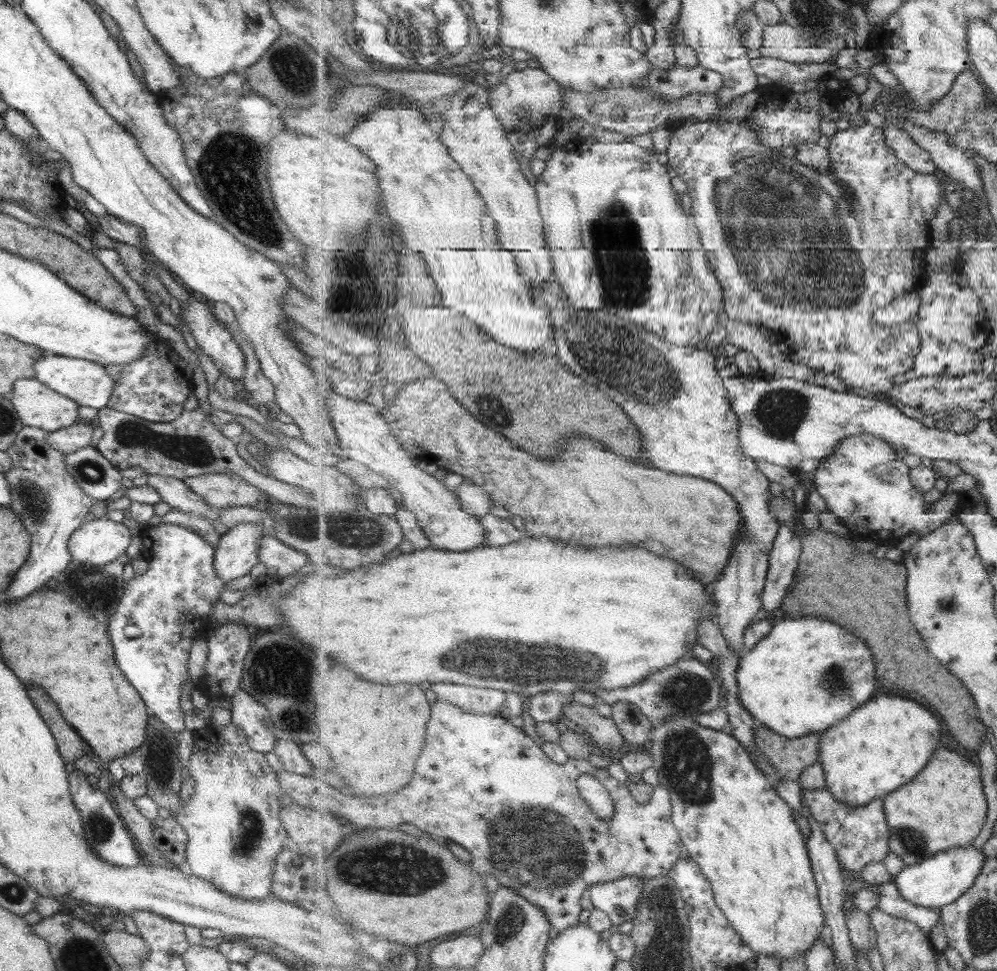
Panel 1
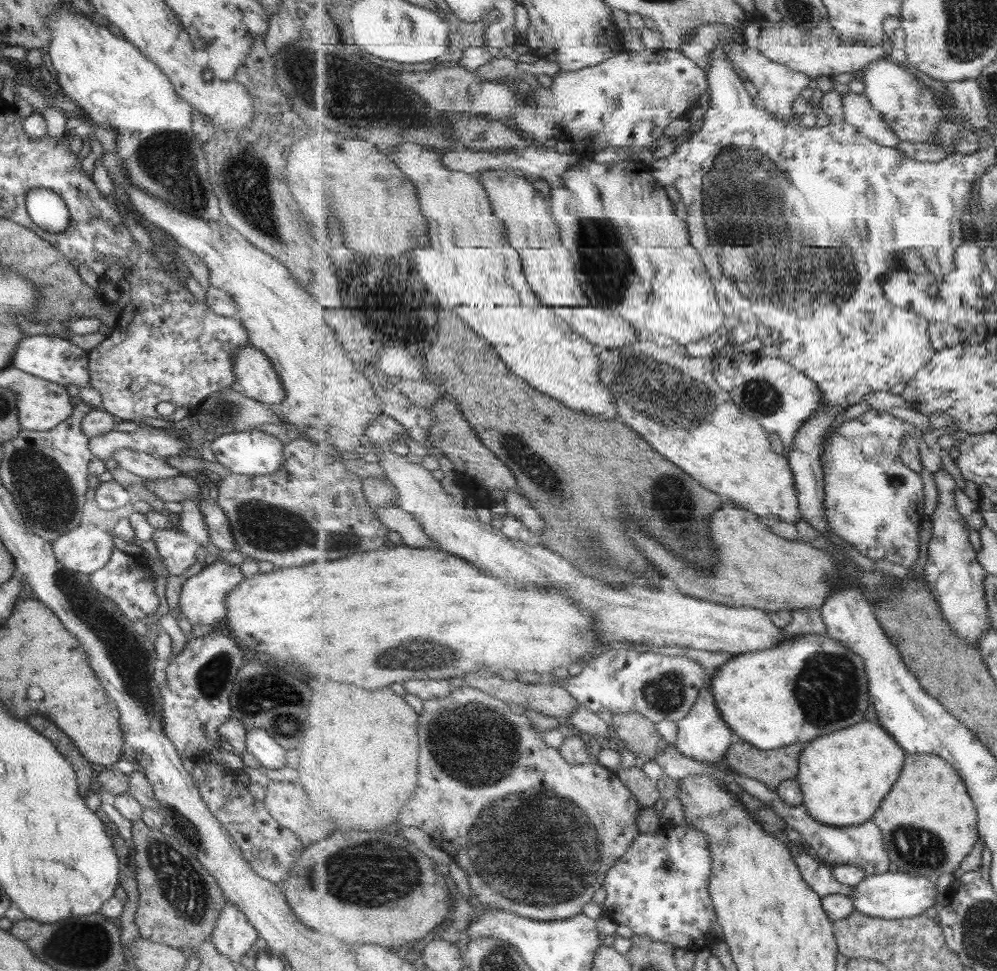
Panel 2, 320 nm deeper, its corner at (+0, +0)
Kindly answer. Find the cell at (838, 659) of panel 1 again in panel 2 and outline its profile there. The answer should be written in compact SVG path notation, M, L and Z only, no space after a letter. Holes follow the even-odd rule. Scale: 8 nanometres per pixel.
M808 634L803 636L787 637L783 644L777 644L777 649L769 649L751 652L741 655L733 655L731 660L727 660L712 675L712 691L715 702L725 719L725 722L734 731L738 740L743 740L760 748L761 750L781 749L782 746L794 745L795 743L813 741L817 737L834 733L835 731L849 728L859 722L871 717L872 704L870 699L870 682L866 671L866 663L863 658L855 651L839 644L834 638L828 635L819 636L818 634Z

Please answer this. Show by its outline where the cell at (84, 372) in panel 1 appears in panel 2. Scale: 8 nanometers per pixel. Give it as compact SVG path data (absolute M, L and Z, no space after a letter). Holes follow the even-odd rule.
M58 335L25 336L16 342L10 365L31 376L57 383L66 388L73 384L80 389L79 398L91 408L99 408L99 393L89 385L88 353Z

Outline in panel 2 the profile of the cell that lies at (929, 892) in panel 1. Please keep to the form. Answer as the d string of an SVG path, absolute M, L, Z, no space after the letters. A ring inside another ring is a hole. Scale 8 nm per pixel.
M892 869L885 874L867 875L854 886L852 896L837 893L822 897L823 908L833 922L847 918L855 910L886 919L913 918L941 902L943 902L943 896L939 894L935 881Z

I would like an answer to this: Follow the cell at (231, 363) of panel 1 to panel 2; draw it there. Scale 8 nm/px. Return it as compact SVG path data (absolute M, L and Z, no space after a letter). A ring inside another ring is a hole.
M240 346L232 352L235 385L244 395L264 406L279 404L285 391L271 361L255 347Z

